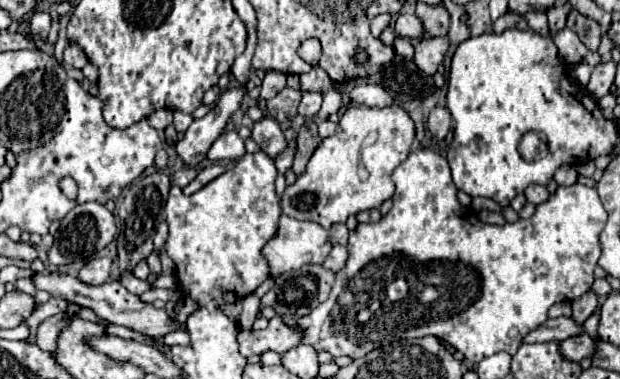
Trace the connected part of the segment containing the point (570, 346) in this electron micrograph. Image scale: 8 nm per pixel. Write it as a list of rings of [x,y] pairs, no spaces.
[[[578,334],[578,336],[562,340],[560,346],[558,346],[558,350],[560,350],[562,358],[578,362],[582,358],[590,358],[592,356],[592,352],[594,352],[594,340],[588,334]]]

